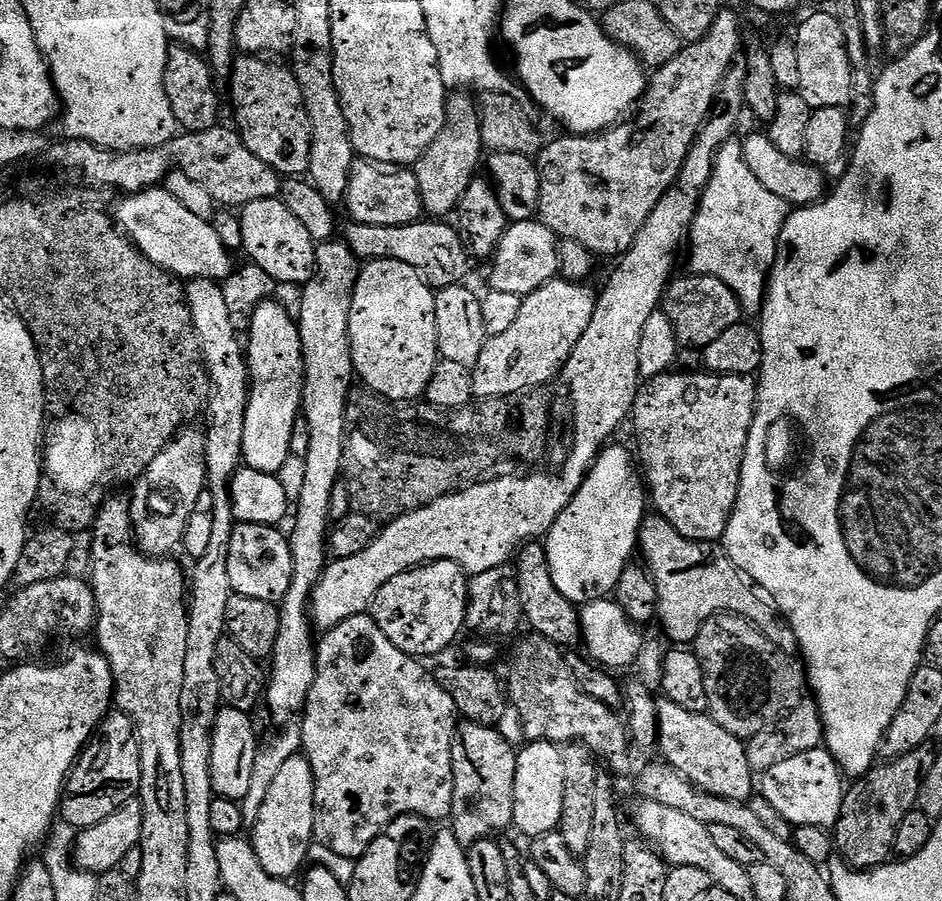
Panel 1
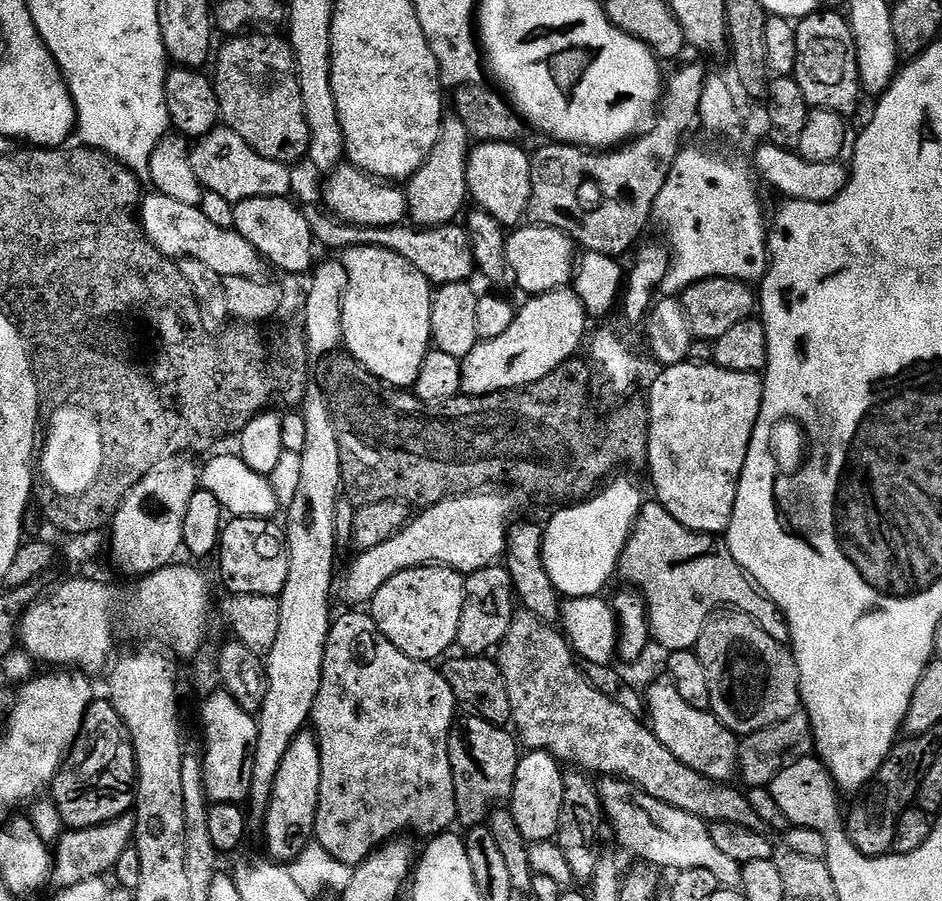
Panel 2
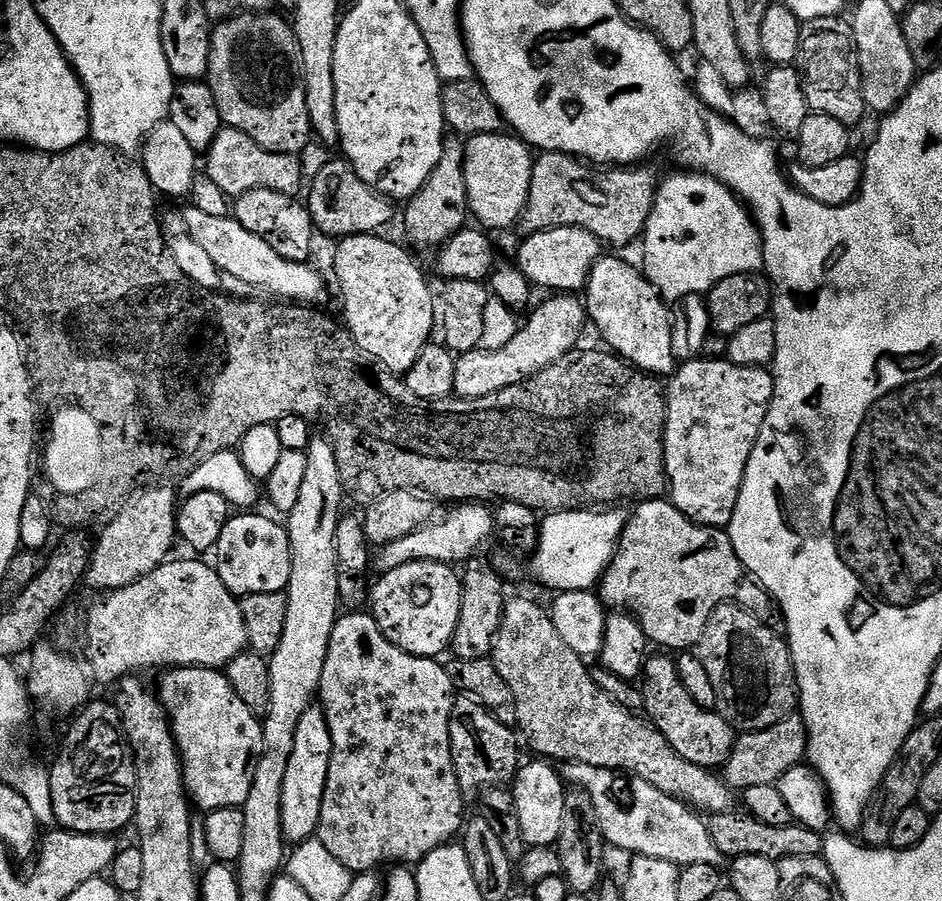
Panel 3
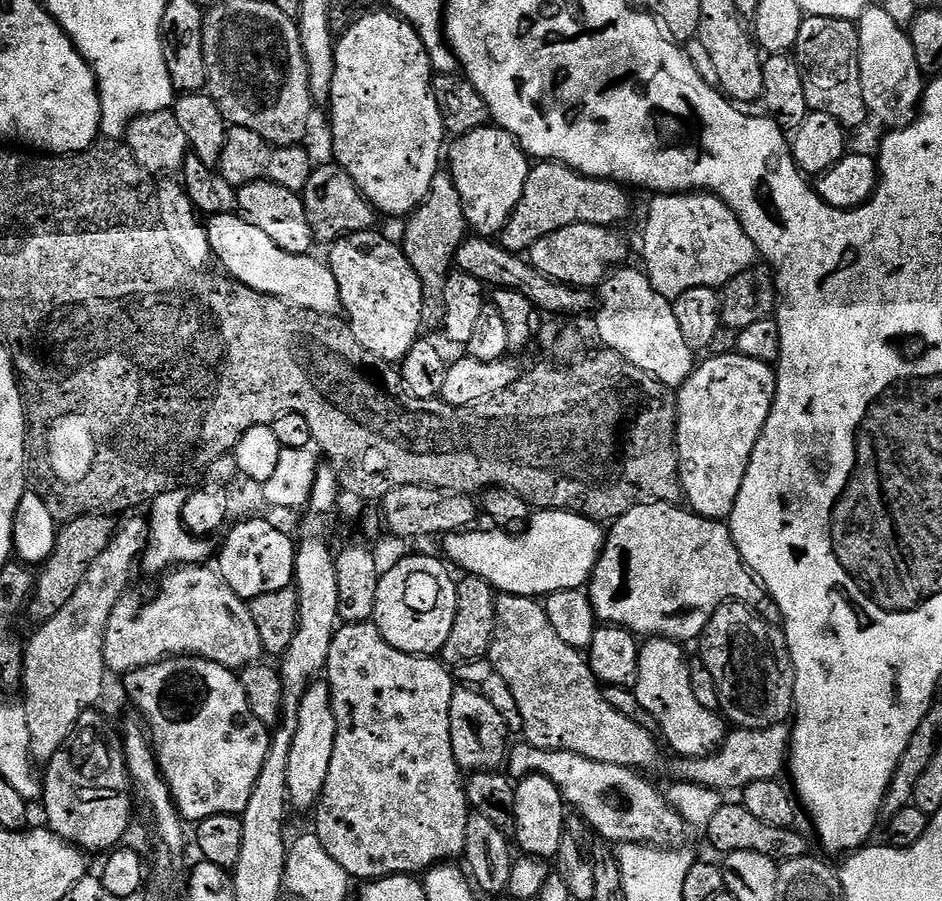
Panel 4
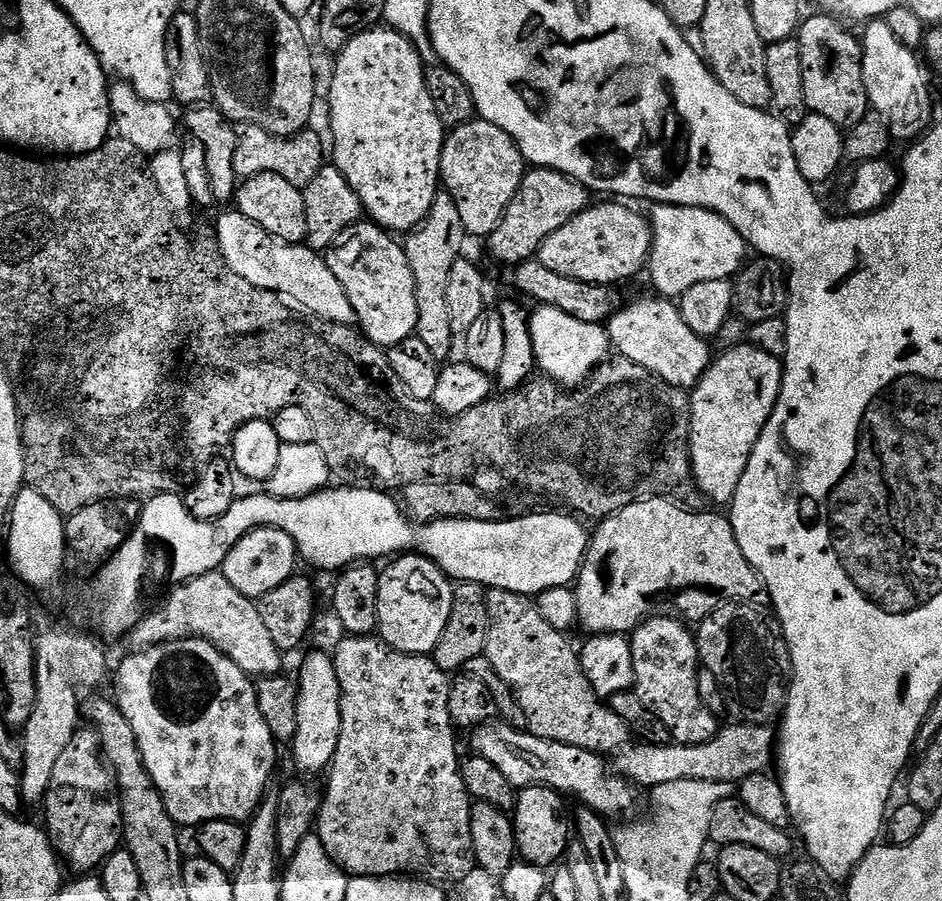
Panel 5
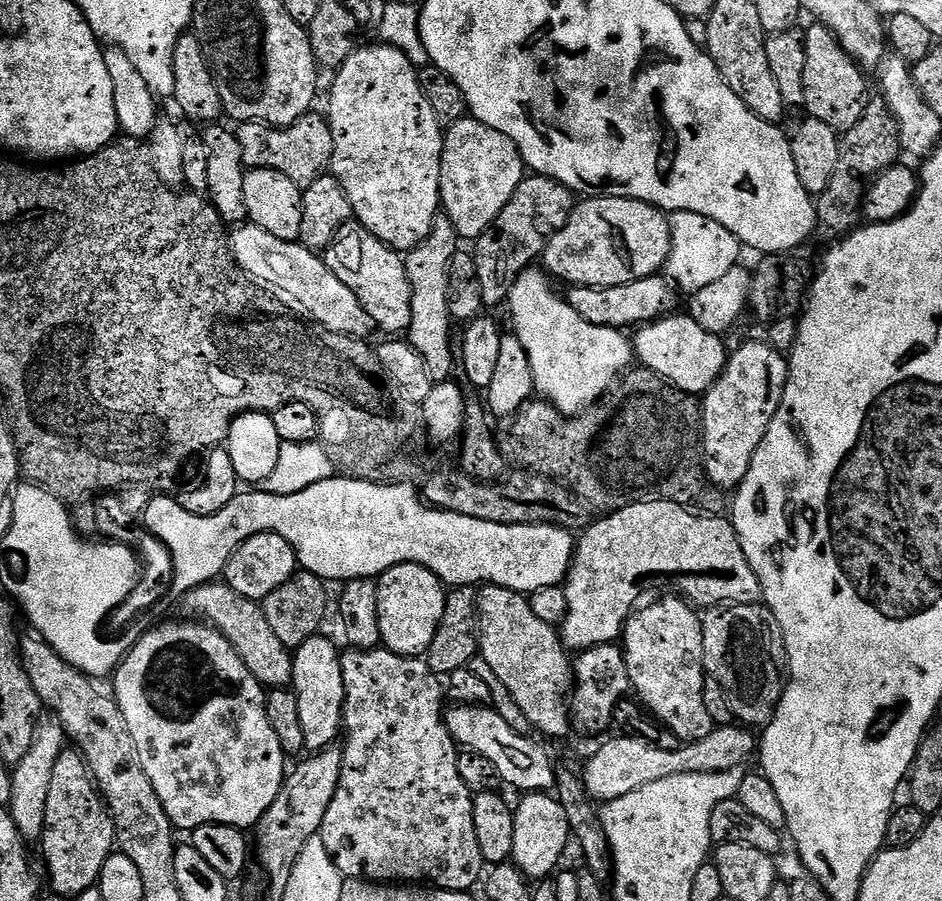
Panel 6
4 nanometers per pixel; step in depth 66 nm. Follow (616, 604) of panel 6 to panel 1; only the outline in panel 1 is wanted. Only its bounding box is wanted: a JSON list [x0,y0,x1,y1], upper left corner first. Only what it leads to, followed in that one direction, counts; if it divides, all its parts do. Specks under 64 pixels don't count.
[638,514,799,656]

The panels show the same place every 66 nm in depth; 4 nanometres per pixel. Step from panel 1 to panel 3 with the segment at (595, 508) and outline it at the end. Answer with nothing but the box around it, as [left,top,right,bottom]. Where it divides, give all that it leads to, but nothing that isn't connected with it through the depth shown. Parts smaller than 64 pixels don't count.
[530,510,625,594]

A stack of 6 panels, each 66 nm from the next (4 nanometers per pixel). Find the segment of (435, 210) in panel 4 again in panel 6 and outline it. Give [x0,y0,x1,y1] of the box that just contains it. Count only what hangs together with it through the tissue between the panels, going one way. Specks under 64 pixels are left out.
[404,215,461,381]

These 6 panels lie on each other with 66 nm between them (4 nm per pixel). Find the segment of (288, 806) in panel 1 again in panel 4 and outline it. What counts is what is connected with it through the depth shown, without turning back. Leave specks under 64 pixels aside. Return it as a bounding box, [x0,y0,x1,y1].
[286,682,336,809]

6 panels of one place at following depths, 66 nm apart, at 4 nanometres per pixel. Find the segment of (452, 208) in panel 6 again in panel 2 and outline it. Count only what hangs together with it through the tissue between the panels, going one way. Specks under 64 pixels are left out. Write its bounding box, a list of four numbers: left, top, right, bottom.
[468,142,532,226]

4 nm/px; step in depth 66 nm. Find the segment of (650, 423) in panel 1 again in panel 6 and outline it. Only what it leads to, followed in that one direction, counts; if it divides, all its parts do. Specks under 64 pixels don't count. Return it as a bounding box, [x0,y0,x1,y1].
[702,339,787,490]

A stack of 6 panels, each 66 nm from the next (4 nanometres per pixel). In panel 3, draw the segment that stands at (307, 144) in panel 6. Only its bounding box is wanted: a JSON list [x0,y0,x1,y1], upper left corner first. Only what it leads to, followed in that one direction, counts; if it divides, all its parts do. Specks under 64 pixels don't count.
[206,126,306,198]

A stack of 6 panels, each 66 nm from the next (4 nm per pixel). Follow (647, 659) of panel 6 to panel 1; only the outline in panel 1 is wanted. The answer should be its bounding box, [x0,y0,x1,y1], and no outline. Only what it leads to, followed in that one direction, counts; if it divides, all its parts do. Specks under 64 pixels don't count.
[656,699,754,802]

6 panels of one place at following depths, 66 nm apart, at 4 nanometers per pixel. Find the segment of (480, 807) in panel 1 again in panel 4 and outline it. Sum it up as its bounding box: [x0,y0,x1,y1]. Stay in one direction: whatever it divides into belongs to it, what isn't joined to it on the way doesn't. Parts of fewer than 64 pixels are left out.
[450,686,510,773]

